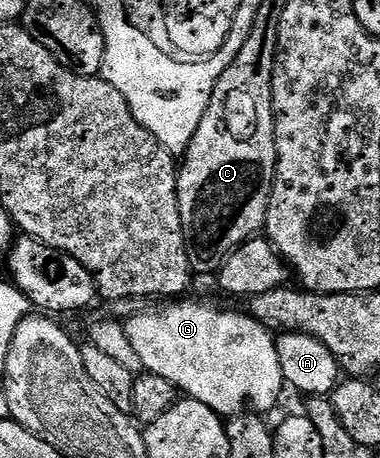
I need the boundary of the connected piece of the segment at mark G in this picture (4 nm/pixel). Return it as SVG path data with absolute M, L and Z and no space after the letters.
M188 300L161 305L164 306L161 310L145 309L123 323L126 336L130 338L134 351L138 352L144 370L170 380L181 395L200 401L221 416L243 414L247 410L265 412L274 409L280 393L286 390L286 383L282 376L282 364L278 364L273 331L247 312L239 314L236 310L219 310L204 302L184 301Z

